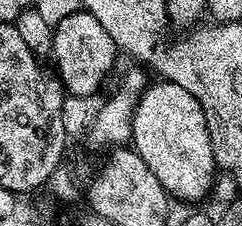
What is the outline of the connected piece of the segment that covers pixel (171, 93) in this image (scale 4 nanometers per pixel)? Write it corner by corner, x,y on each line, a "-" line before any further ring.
169,82
151,83
142,93
140,102
134,111
132,122
132,148
140,158
148,164
150,170
160,180
163,190
175,201
202,200
211,195
216,183
216,165
212,154
212,138
208,134
208,126
204,118
204,110
200,102
184,86
176,86

